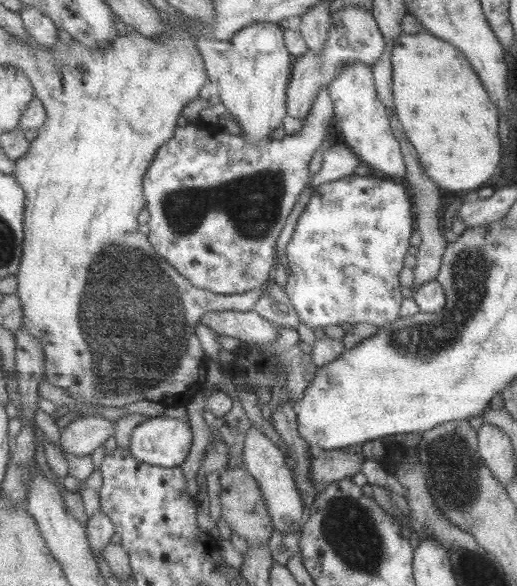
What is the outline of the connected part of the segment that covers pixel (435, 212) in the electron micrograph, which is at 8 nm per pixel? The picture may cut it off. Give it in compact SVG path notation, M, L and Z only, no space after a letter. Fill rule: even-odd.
M390 111L388 117L393 134L396 135L396 139L400 142L401 153L403 154L405 162L404 175L406 175L406 181L410 187L411 202L413 203L414 211L418 213L417 224L418 231L420 231L421 242L417 247L417 254L414 255L415 266L411 269L414 280L410 286L410 290L414 293L415 289L422 282L430 281L437 276L441 262L441 255L447 245L446 239L443 236L440 220L442 211L444 210L444 203L440 203L440 188L426 175L426 173L424 173L424 169L420 167L418 157L416 157L416 151L412 149L412 145L410 145L408 139L406 139L406 135L402 133L402 127L396 117L396 113Z

